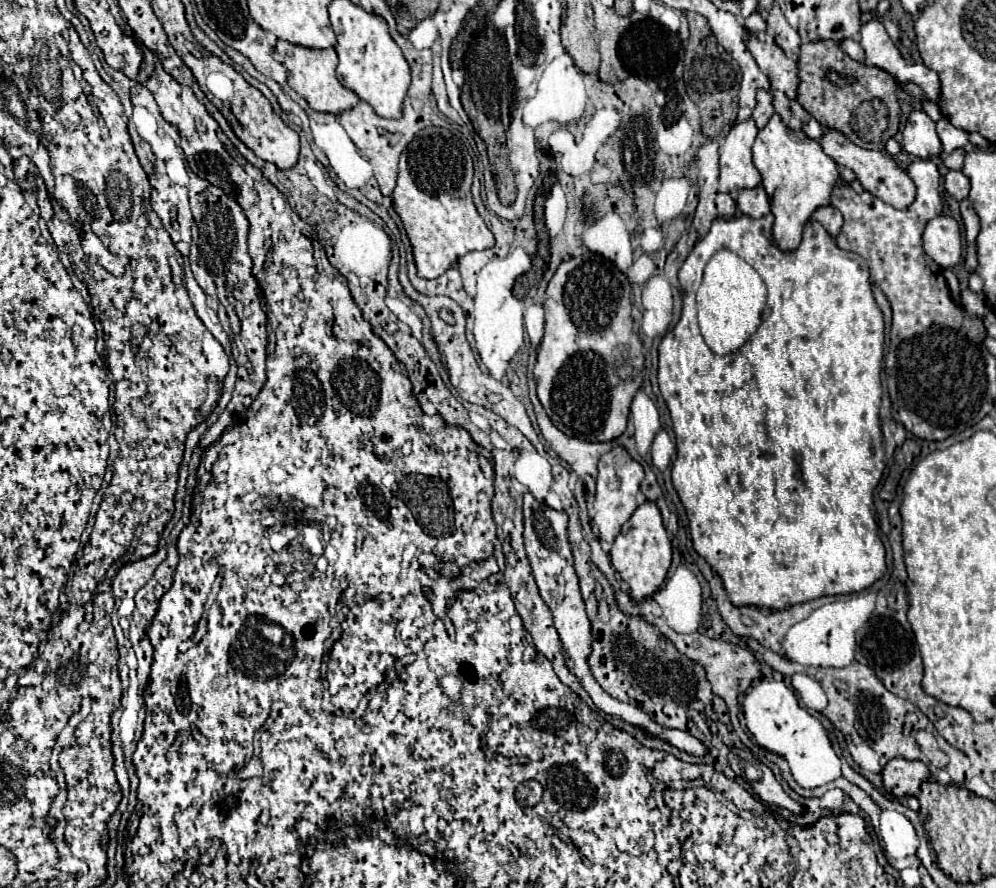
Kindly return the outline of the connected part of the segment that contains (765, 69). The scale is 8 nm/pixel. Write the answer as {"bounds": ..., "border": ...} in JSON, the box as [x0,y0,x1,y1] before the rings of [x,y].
{"bounds":[747,34,799,98],"border":[[[753,34],[747,38],[747,48],[751,50],[755,62],[759,64],[761,72],[769,78],[771,88],[783,92],[785,96],[797,98],[799,88],[799,72],[795,60],[787,58],[781,48],[769,42],[759,42]]]}

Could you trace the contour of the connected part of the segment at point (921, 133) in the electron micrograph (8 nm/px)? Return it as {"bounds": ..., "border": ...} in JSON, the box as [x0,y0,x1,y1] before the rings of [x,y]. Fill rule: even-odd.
{"bounds":[903,110,943,160],"border":[[[923,110],[909,114],[903,128],[903,150],[923,160],[941,156],[943,146],[935,132],[935,122]]]}

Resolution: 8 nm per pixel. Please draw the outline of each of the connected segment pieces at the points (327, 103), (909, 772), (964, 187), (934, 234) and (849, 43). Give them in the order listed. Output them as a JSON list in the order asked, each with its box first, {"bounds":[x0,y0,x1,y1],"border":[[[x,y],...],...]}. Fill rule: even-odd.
[{"bounds":[275,40,359,114],"border":[[[277,40],[275,50],[281,54],[283,66],[289,72],[289,86],[299,96],[303,96],[313,110],[317,110],[317,112],[329,112],[329,114],[339,114],[339,112],[345,112],[347,108],[355,108],[355,104],[359,102],[359,98],[355,96],[355,92],[347,90],[337,80],[337,76],[335,76],[337,54],[335,54],[333,48],[327,48],[327,50],[311,50],[311,48],[289,44],[285,40]]]},{"bounds":[883,758,931,798],"border":[[[893,758],[883,768],[883,786],[891,798],[909,798],[917,796],[923,782],[931,778],[929,768],[919,760]]]},{"bounds":[945,170,969,200],"border":[[[949,170],[945,176],[945,190],[949,192],[949,196],[953,196],[955,200],[963,200],[969,194],[969,180],[963,172],[953,172]]]},{"bounds":[923,216,961,268],"border":[[[937,216],[923,230],[923,250],[941,268],[953,268],[961,260],[959,224],[951,216]]]},{"bounds":[841,38,865,62],"border":[[[851,38],[841,40],[841,48],[843,48],[843,52],[849,54],[853,60],[865,62],[865,52],[863,52],[863,48],[861,48],[861,44],[859,44],[857,40],[851,40]]]}]

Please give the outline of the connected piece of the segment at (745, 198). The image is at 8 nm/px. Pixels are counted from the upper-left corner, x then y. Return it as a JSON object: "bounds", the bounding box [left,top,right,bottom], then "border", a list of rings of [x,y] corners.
{"bounds":[737,186,769,218],"border":[[[757,186],[751,190],[741,190],[737,196],[737,210],[751,218],[761,218],[761,216],[769,214],[769,198],[767,198],[763,186]]]}

